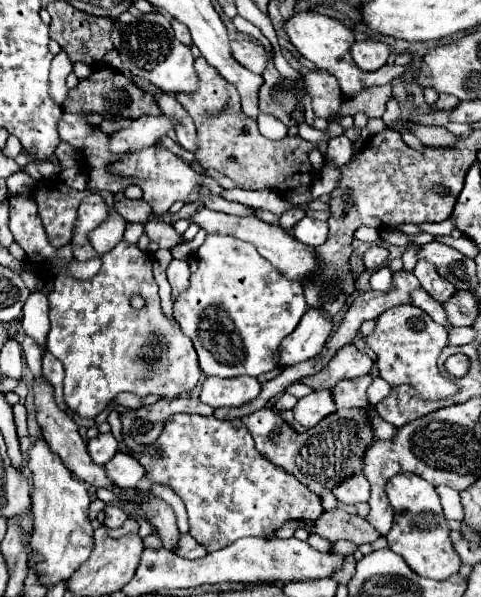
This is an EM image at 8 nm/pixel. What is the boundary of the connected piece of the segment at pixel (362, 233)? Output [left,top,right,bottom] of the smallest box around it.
[355,225,379,243]

